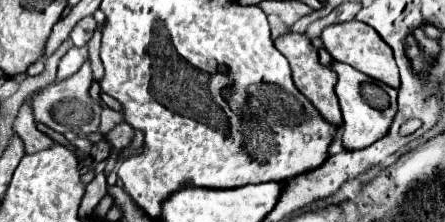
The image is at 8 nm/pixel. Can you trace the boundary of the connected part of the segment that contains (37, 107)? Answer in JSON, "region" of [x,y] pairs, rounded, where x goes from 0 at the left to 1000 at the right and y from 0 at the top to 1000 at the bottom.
{"region":[[[191,279],[182,297],[178,324],[169,324],[160,351],[137,360],[137,369],[119,369],[110,387],[101,387],[97,405],[88,405],[74,441],[70,441],[70,486],[74,486],[74,532],[83,559],[101,559],[124,595],[155,595],[169,586],[200,604],[222,586],[222,532],[227,532],[227,477],[200,432],[200,387],[204,387],[209,351],[204,351],[204,279]]]}

